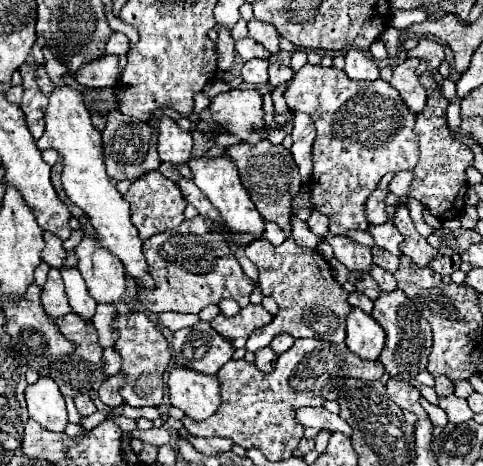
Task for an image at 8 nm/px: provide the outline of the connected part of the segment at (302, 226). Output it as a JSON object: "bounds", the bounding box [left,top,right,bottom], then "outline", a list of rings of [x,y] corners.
{"bounds":[290,218,320,248],"outline":[[[292,218],[290,220],[290,224],[292,224],[292,236],[294,236],[294,240],[296,240],[296,244],[300,244],[300,246],[306,246],[306,248],[316,248],[318,244],[320,244],[320,236],[316,236],[310,228],[308,228],[308,224],[306,222],[302,222],[300,218]]]}

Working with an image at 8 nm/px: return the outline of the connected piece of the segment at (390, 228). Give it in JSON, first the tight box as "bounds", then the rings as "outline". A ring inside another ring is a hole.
{"bounds":[370,221,404,256],"outline":[[[387,221],[379,226],[370,226],[370,234],[374,236],[376,246],[392,252],[394,256],[400,256],[398,246],[404,238],[393,223]]]}

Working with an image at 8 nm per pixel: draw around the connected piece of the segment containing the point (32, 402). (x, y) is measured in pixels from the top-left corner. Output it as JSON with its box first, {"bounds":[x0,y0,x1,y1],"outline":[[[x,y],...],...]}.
{"bounds":[26,378,68,432],"outline":[[[40,378],[26,388],[26,406],[30,418],[50,432],[64,432],[68,424],[68,412],[64,396],[60,394],[52,378]]]}

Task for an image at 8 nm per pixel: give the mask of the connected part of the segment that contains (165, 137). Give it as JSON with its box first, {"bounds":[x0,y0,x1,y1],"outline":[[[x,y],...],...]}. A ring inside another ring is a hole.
{"bounds":[158,116,194,166],"outline":[[[162,116],[160,118],[160,134],[158,134],[158,152],[162,162],[170,162],[174,166],[186,164],[190,160],[194,140],[188,130],[176,126],[174,120]]]}

